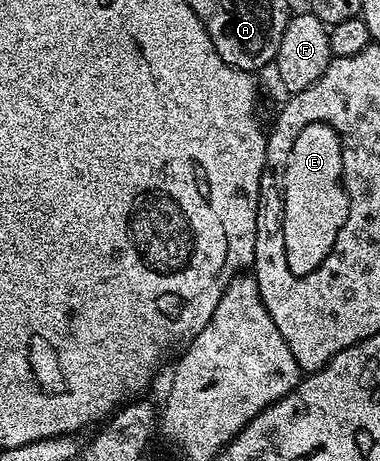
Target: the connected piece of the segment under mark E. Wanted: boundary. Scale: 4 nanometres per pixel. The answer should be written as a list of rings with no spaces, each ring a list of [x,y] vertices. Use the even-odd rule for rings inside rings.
[[[308,124],[305,131],[301,131],[295,146],[292,148],[289,162],[287,162],[286,183],[283,185],[285,199],[286,244],[290,266],[297,273],[314,269],[322,259],[324,253],[330,251],[332,241],[332,226],[330,230],[330,201],[345,201],[346,190],[343,189],[342,179],[343,150],[339,134],[330,125]]]

